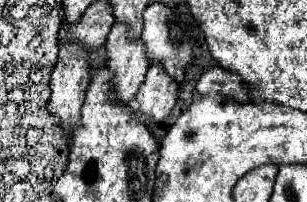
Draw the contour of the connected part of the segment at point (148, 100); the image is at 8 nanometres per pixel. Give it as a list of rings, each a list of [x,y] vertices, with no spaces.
[[[152,64],[148,68],[146,80],[140,86],[136,100],[140,102],[138,112],[152,122],[162,122],[172,112],[178,98],[176,82],[164,72],[160,64]]]

